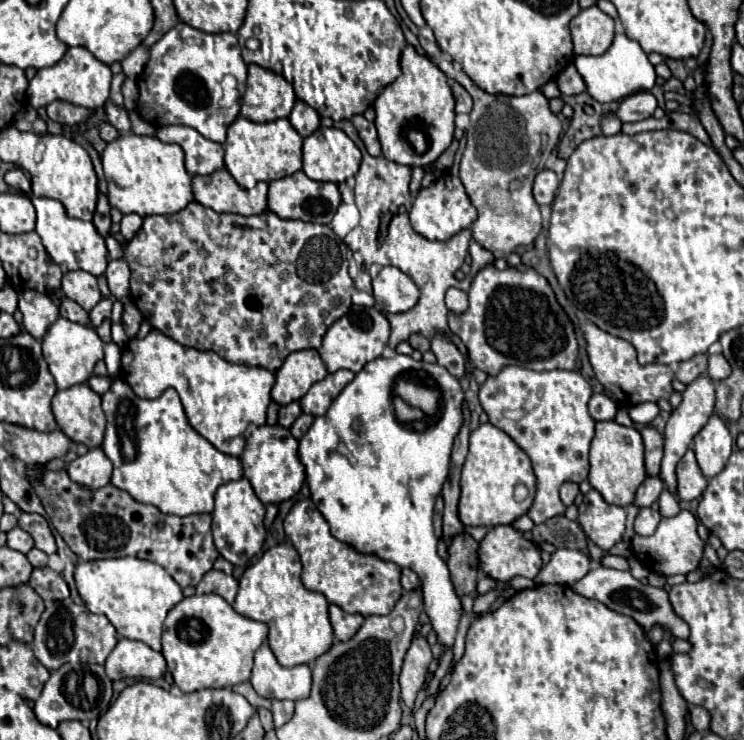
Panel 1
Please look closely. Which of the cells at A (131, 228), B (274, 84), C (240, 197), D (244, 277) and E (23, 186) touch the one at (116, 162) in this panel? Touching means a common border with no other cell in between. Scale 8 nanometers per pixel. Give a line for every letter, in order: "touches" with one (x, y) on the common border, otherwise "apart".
A: touches (134, 213)
B: apart
C: touches (191, 189)
D: touches (169, 213)
E: apart

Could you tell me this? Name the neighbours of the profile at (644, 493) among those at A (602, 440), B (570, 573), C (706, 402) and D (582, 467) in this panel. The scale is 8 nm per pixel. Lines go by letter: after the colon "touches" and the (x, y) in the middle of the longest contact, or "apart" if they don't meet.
A: touches (637, 489)
B: apart
C: touches (662, 480)
D: apart

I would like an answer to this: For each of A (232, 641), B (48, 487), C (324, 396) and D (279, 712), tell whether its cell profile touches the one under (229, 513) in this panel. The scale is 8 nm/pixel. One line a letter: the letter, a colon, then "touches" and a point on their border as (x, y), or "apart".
A: apart
B: touches (212, 535)
C: apart
D: apart

